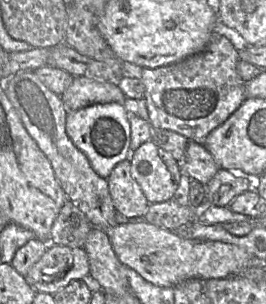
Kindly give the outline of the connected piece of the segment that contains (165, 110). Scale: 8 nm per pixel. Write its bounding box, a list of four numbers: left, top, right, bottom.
[141,23,246,144]

